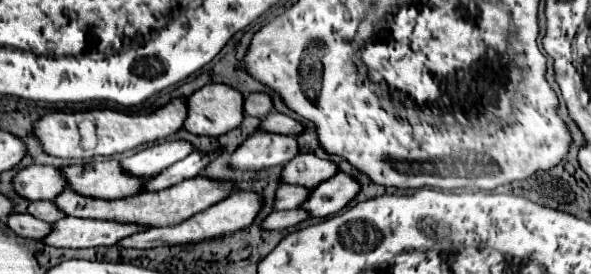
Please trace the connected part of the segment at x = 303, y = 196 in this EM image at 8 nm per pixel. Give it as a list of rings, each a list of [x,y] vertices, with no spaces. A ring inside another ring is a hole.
[[[282,185],[276,191],[276,209],[294,209],[300,207],[302,201],[306,201],[310,197],[312,189],[306,189],[304,185]]]

